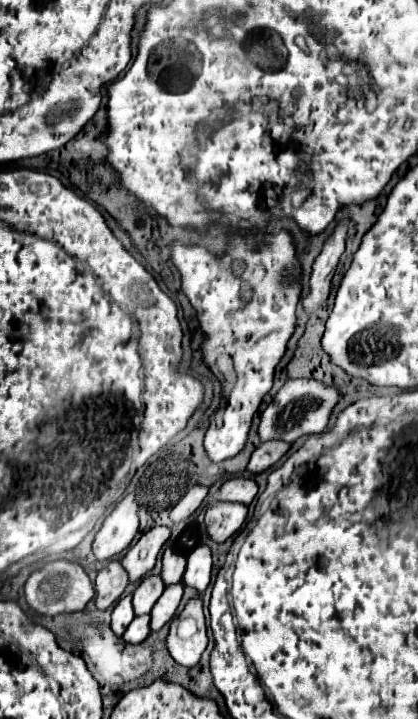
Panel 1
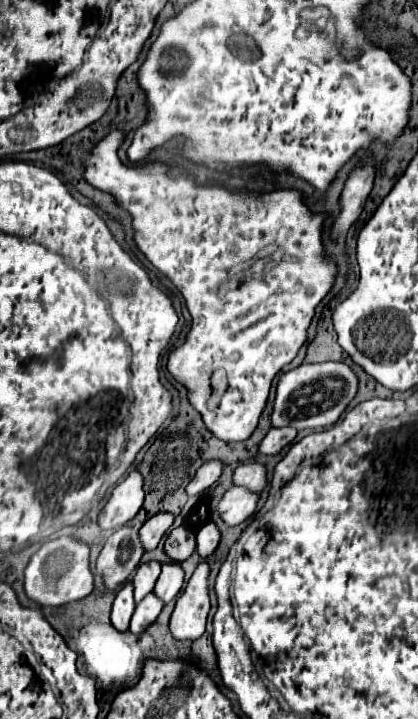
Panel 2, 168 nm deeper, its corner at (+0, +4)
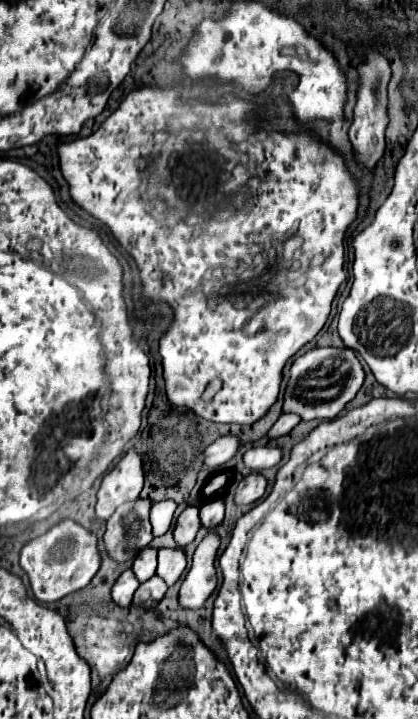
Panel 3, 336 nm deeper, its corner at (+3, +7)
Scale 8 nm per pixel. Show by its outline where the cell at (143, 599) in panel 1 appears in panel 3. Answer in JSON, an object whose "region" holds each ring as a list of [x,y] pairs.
{"region":[[[147,546],[137,554],[133,562],[133,572],[139,582],[147,582],[151,576],[155,576],[155,568],[157,568],[157,548]]]}

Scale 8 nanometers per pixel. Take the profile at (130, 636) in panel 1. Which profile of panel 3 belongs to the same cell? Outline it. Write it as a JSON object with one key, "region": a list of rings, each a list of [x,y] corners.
{"region":[[[153,576],[151,580],[143,582],[137,592],[135,592],[135,598],[133,598],[133,604],[137,606],[151,606],[151,604],[157,604],[165,592],[167,592],[167,584],[163,584],[163,580],[159,576]]]}

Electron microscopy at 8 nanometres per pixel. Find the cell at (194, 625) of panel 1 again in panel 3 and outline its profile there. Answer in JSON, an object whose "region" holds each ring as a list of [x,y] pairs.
{"region":[[[211,530],[197,546],[193,554],[191,570],[187,572],[181,590],[179,602],[185,608],[201,608],[211,592],[217,588],[217,570],[215,570],[215,556],[219,550],[219,536]]]}

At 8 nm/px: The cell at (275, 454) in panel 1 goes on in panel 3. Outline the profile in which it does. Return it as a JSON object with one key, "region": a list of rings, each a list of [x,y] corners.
{"region":[[[281,414],[279,420],[273,424],[273,428],[269,430],[269,438],[279,438],[279,436],[289,434],[299,422],[301,418],[297,414]]]}

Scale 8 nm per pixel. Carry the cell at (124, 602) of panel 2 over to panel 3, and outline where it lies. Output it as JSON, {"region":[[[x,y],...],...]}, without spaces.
{"region":[[[125,570],[125,572],[117,578],[117,582],[115,582],[115,586],[113,586],[113,592],[111,592],[115,604],[119,604],[119,606],[131,606],[133,594],[135,594],[135,590],[139,588],[139,584],[141,584],[141,582],[135,578],[133,570]]]}

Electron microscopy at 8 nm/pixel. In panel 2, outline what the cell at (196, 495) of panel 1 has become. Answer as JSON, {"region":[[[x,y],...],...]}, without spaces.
{"region":[[[208,461],[208,463],[204,463],[204,465],[196,471],[194,479],[188,483],[186,495],[188,495],[188,497],[200,495],[200,493],[204,493],[208,487],[212,487],[212,485],[218,481],[218,477],[220,477],[222,467],[224,467],[224,465],[222,465],[220,461]]]}

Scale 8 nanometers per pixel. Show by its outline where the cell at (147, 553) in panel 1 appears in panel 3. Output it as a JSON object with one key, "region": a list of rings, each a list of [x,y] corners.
{"region":[[[161,500],[155,502],[151,508],[151,524],[153,524],[153,536],[161,536],[169,530],[173,514],[177,504],[173,500]]]}

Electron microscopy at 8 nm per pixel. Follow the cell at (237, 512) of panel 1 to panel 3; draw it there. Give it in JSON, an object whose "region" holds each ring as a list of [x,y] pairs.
{"region":[[[249,474],[247,478],[243,478],[237,486],[235,492],[235,502],[237,504],[253,504],[257,502],[267,488],[267,480],[263,474]]]}

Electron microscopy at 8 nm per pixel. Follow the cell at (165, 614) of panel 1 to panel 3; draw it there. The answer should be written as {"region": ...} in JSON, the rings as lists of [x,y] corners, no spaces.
{"region":[[[159,548],[159,566],[157,574],[167,582],[167,586],[173,586],[181,572],[185,570],[185,552],[183,548]]]}

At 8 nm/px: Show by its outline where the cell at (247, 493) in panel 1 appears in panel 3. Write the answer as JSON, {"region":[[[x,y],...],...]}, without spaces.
{"region":[[[259,446],[259,448],[251,448],[243,454],[245,466],[255,472],[277,466],[281,462],[281,458],[283,458],[283,452],[277,446]]]}

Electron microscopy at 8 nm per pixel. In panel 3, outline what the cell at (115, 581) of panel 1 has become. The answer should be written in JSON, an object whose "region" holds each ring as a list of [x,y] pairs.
{"region":[[[137,498],[135,502],[121,504],[107,520],[105,546],[113,560],[127,562],[135,558],[153,540],[149,522],[151,500]]]}

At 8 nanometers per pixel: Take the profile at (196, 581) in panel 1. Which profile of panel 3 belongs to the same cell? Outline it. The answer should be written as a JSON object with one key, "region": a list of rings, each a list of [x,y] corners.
{"region":[[[211,500],[211,502],[207,502],[203,508],[201,508],[201,524],[205,526],[205,528],[215,528],[217,524],[221,524],[221,520],[223,520],[223,512],[225,512],[225,504],[223,504],[223,500]]]}

